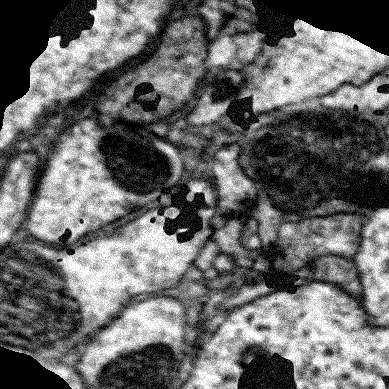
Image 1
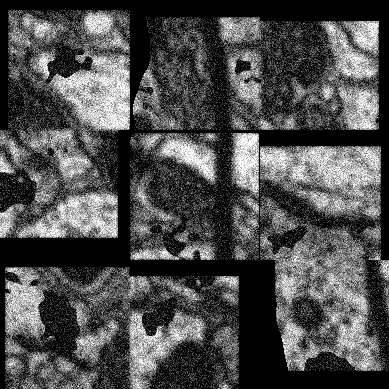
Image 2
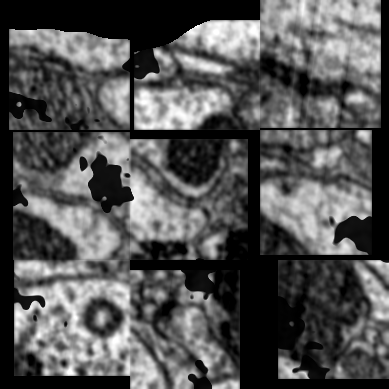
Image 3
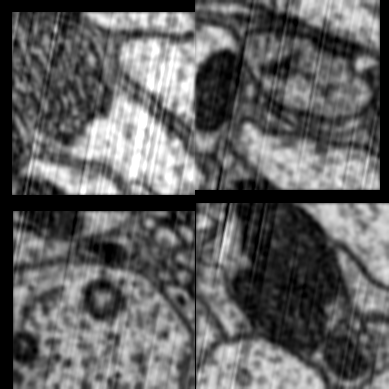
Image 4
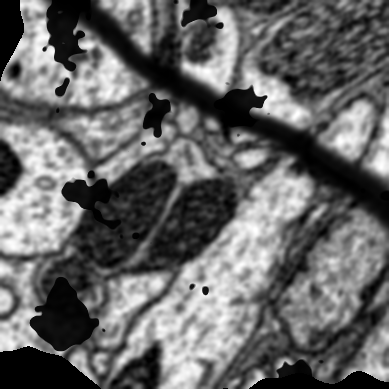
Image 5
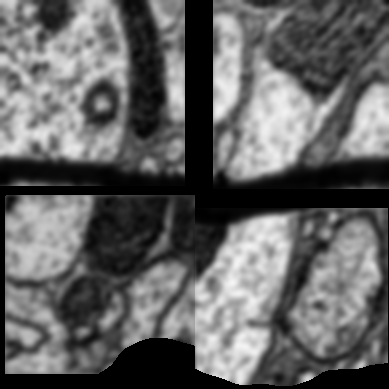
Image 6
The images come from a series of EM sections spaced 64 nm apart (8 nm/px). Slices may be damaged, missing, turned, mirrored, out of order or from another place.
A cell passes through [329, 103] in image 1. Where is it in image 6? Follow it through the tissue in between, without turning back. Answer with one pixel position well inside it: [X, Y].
[148, 296]

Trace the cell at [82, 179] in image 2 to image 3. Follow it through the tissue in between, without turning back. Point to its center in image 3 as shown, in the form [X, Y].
[189, 325]

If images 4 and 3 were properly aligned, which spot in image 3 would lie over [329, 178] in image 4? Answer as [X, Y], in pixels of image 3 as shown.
[314, 208]

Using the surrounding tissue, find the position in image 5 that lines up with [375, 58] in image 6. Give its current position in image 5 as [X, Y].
[371, 75]

